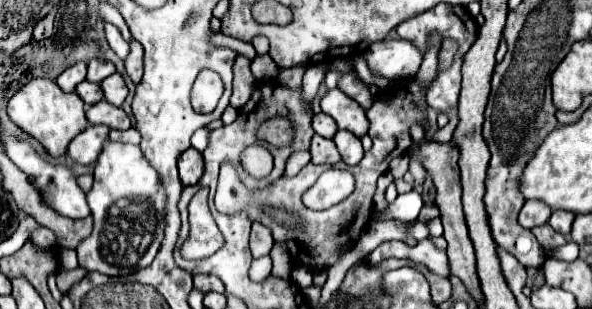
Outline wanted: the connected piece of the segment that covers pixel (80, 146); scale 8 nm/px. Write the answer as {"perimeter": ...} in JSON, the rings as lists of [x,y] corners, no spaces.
{"perimeter":[[[87,126],[69,144],[69,156],[79,164],[93,164],[107,140],[109,126]]]}

